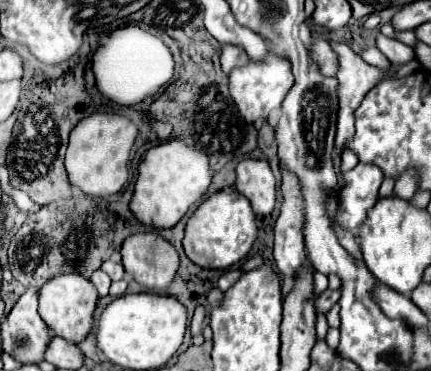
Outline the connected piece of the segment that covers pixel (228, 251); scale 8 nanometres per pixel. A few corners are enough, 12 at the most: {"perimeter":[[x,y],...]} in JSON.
{"perimeter":[[219,191],[187,221],[185,255],[229,269],[259,229],[247,197]]}

